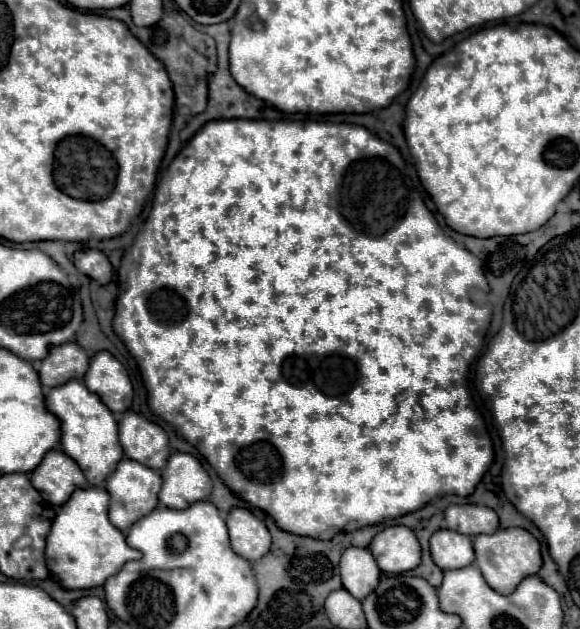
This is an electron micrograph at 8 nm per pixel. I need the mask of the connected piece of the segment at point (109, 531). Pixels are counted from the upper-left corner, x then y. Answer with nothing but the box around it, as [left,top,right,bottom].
[45,488,141,590]

